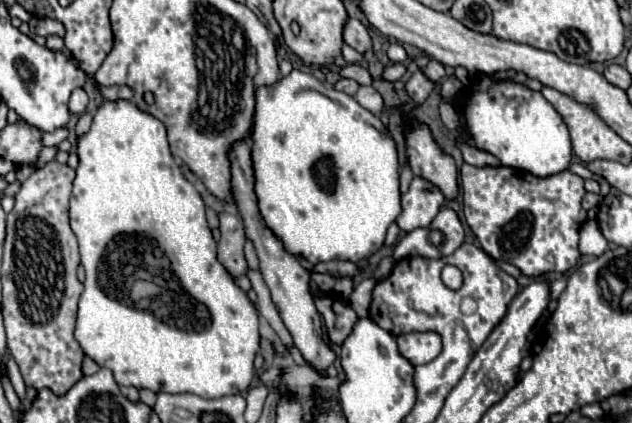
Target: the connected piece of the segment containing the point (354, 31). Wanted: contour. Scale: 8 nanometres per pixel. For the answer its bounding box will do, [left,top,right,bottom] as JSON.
[344,20,372,54]

